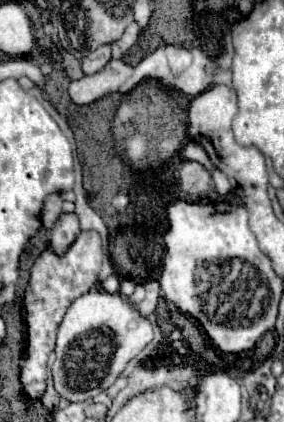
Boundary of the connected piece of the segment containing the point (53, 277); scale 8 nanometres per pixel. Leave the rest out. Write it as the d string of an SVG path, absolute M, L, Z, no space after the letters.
M81 231L77 241L65 255L55 255L51 249L43 251L31 267L31 281L25 289L25 309L27 325L27 347L24 369L20 372L23 391L39 399L45 391L47 381L47 359L55 349L57 329L63 321L69 305L85 295L95 283L101 269L101 237L95 231Z

